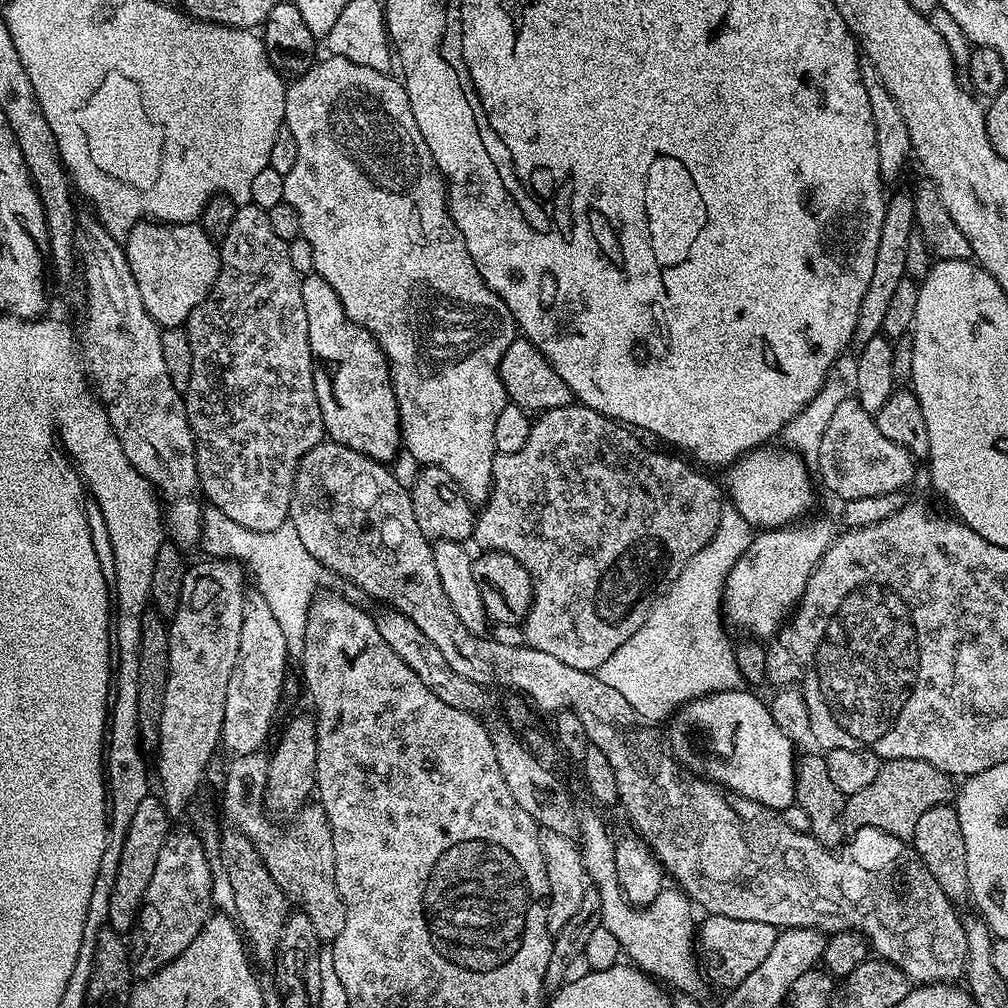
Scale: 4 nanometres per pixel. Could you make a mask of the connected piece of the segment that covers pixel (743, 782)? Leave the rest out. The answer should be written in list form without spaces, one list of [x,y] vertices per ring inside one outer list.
[[[755,691],[715,692],[713,696],[702,696],[685,704],[667,721],[667,747],[689,773],[754,802],[762,802],[767,808],[793,807],[797,749],[774,722],[769,705],[752,692]]]

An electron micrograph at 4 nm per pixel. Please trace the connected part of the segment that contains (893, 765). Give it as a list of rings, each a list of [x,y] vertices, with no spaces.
[[[914,758],[884,760],[878,770],[878,778],[874,778],[874,782],[870,782],[870,786],[858,790],[858,794],[850,794],[847,797],[845,822],[847,827],[852,830],[877,828],[908,842],[911,841],[914,834],[914,826],[918,826],[918,818],[922,818],[922,814],[926,814],[926,810],[930,810],[930,806],[949,803],[953,796],[953,777],[930,766],[930,762],[922,762]]]

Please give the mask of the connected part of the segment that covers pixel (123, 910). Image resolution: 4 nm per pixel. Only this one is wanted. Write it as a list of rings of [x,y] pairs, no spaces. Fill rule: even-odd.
[[[150,794],[138,802],[138,810],[134,810],[134,818],[130,818],[130,826],[126,830],[126,838],[122,842],[118,874],[114,878],[114,886],[110,890],[110,910],[107,927],[121,934],[131,933],[136,924],[136,915],[140,913],[142,898],[146,894],[146,886],[150,886],[150,877],[154,874],[154,865],[158,863],[158,850],[162,850],[164,840],[168,837],[170,813],[159,795]]]

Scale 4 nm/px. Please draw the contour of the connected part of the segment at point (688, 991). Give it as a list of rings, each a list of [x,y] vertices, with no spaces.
[[[585,811],[580,817],[579,839],[584,869],[588,872],[589,881],[600,892],[601,925],[617,938],[621,953],[661,985],[693,997],[700,994],[704,988],[704,976],[696,965],[698,936],[694,925],[697,923],[697,913],[686,893],[679,887],[668,886],[658,894],[658,898],[654,898],[654,902],[646,906],[631,904],[620,889],[614,866],[617,841],[608,833],[603,818]]]

